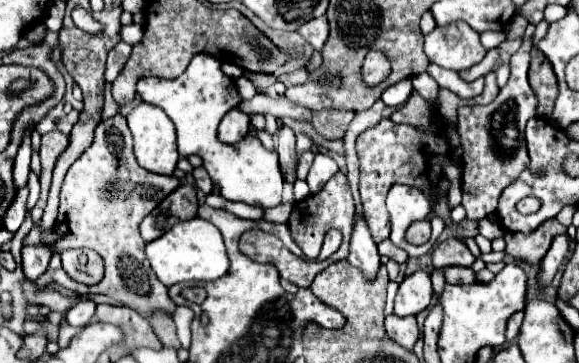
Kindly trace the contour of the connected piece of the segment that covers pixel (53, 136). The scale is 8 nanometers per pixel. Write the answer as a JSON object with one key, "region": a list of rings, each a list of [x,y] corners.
{"region":[[[50,131],[42,135],[42,147],[40,147],[40,161],[42,161],[42,177],[40,177],[40,197],[30,213],[34,219],[34,225],[40,225],[40,219],[47,204],[50,190],[50,179],[52,179],[52,169],[54,161],[66,151],[66,145],[70,143],[70,137],[60,133],[60,131]]]}

